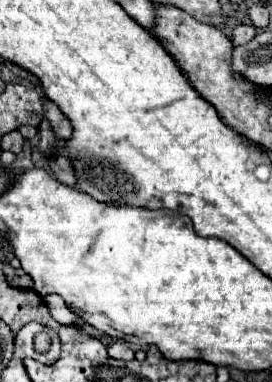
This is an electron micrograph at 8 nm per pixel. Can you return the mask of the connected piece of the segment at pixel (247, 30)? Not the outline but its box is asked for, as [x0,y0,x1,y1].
[231,23,255,45]

